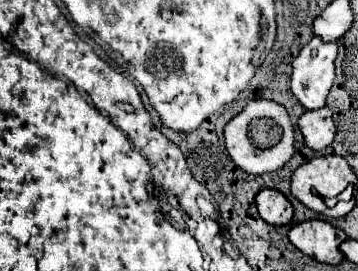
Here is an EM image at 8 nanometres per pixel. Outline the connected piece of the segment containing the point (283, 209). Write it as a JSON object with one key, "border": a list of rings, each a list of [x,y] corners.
{"border":[[[265,188],[257,194],[255,202],[261,218],[269,224],[281,226],[281,224],[289,224],[293,218],[293,206],[279,190]]]}

